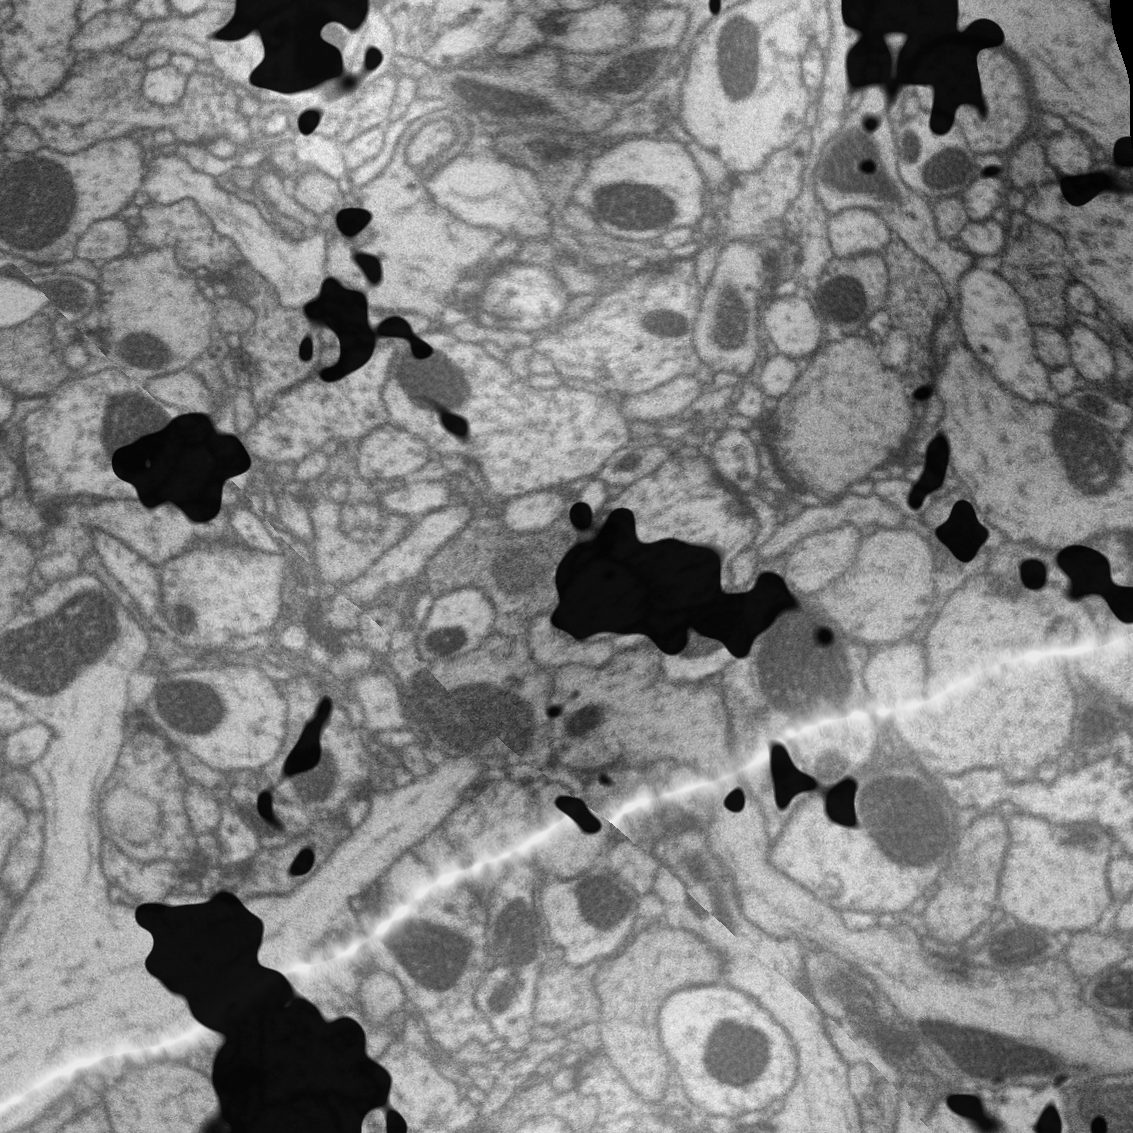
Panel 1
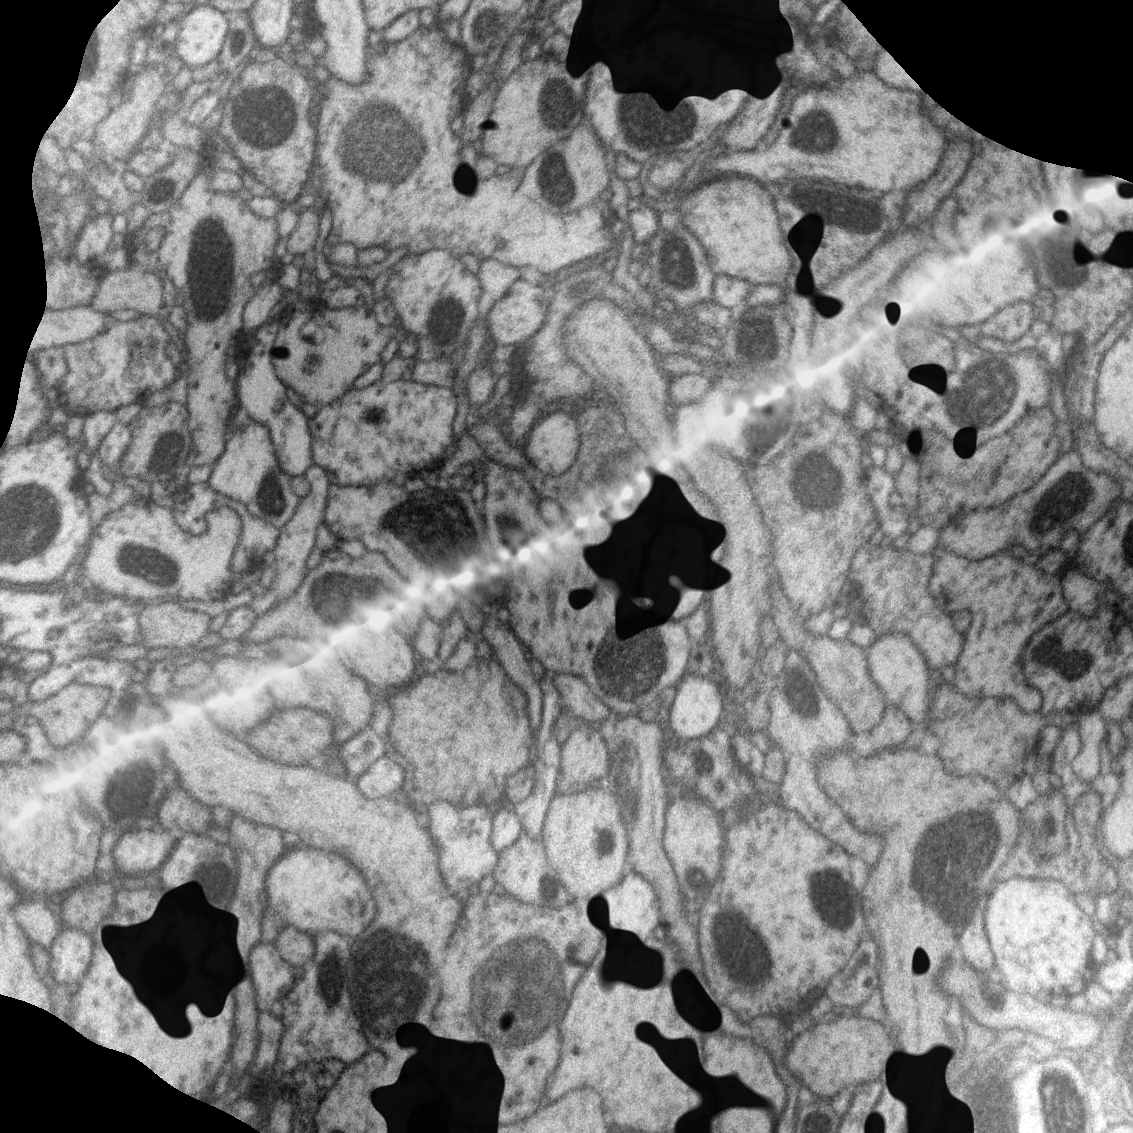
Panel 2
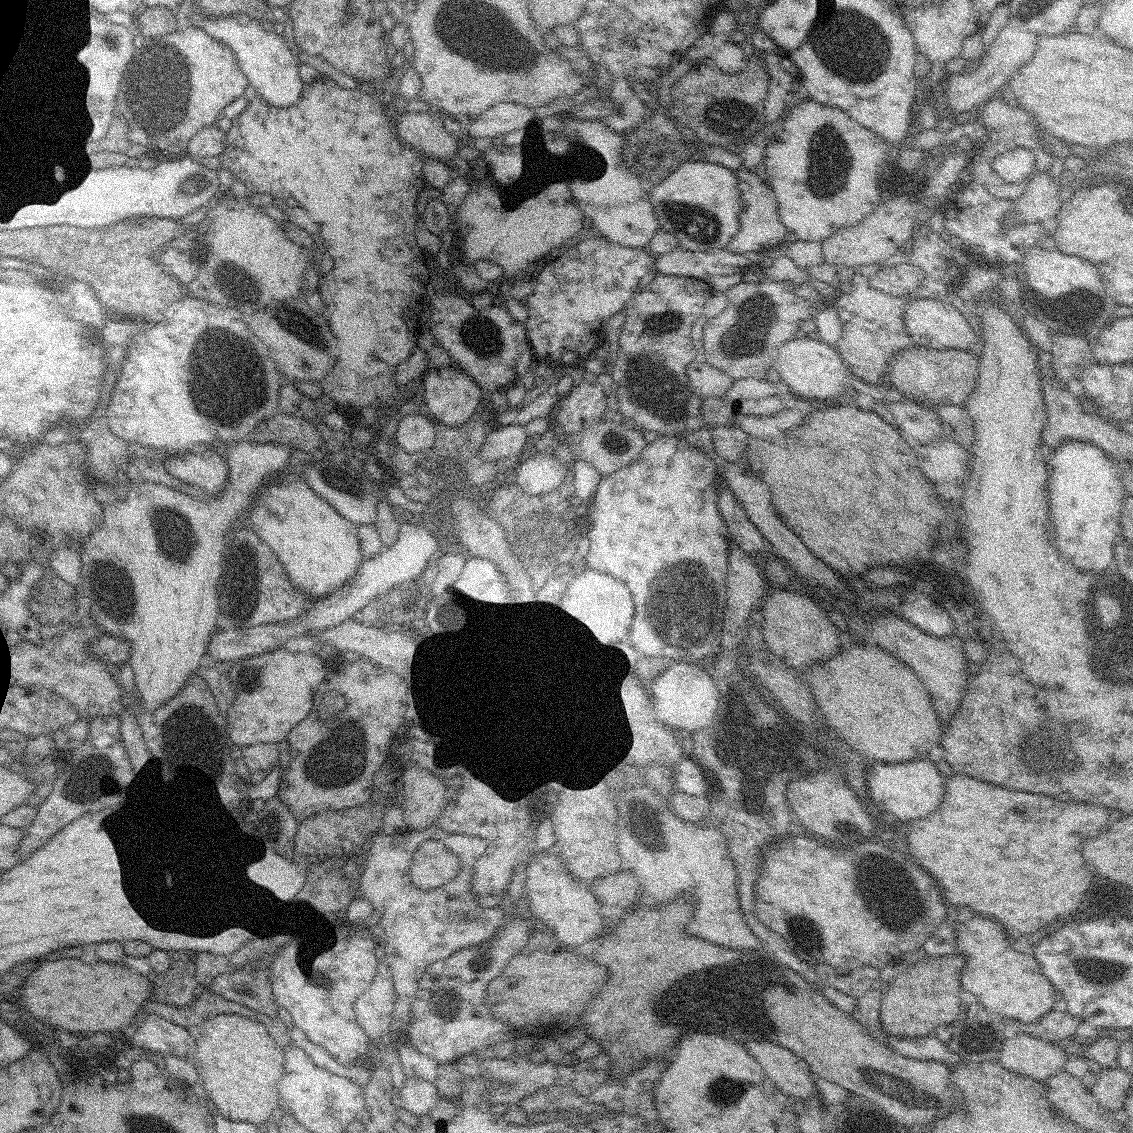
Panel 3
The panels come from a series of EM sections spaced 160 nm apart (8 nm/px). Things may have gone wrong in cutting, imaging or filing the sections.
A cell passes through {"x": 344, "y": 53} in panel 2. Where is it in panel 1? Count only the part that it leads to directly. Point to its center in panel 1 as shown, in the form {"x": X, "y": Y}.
{"x": 296, "y": 271}

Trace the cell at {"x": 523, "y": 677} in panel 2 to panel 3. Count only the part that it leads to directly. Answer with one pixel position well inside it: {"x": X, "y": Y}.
{"x": 753, "y": 497}

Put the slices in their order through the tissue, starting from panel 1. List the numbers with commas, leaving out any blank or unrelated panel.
1, 3, 2

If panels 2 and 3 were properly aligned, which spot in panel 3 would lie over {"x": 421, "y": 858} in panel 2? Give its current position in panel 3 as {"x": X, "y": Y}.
{"x": 1001, "y": 567}

